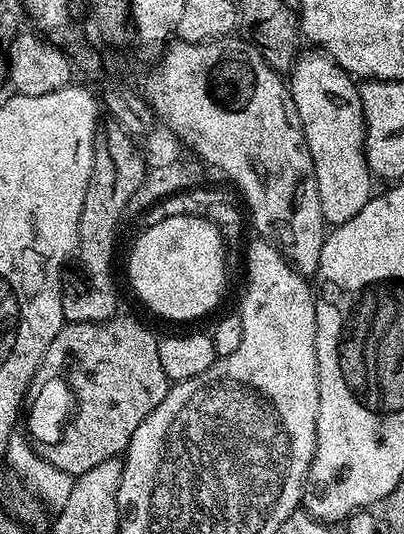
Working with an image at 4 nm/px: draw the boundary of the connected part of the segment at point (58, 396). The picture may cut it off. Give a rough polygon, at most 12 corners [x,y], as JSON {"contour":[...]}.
{"contour":[[124,316],[62,326],[33,377],[39,456],[124,455],[171,385]]}

